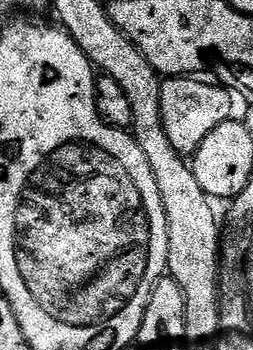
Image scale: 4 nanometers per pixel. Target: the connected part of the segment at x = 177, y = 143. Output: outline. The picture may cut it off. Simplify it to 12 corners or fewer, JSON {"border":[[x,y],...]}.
{"border":[[187,75],[160,86],[162,126],[188,158],[232,115],[234,96]]}

